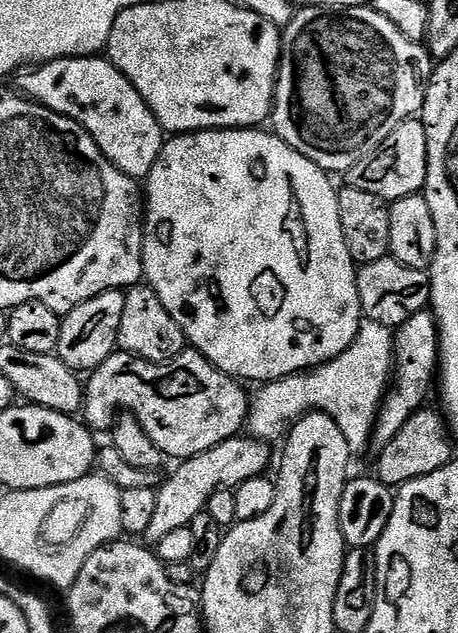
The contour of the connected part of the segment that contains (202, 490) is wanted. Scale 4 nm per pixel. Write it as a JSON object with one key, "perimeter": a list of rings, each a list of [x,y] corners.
{"perimeter":[[[238,434],[227,442],[219,442],[219,446],[211,446],[211,450],[203,450],[203,454],[195,454],[190,460],[180,461],[176,465],[177,469],[170,476],[166,475],[157,488],[155,515],[151,526],[147,526],[144,539],[156,542],[159,538],[167,538],[167,534],[175,530],[188,528],[190,522],[200,512],[204,512],[211,494],[221,488],[236,490],[243,482],[266,475],[270,471],[269,448],[270,445],[262,440]]]}

